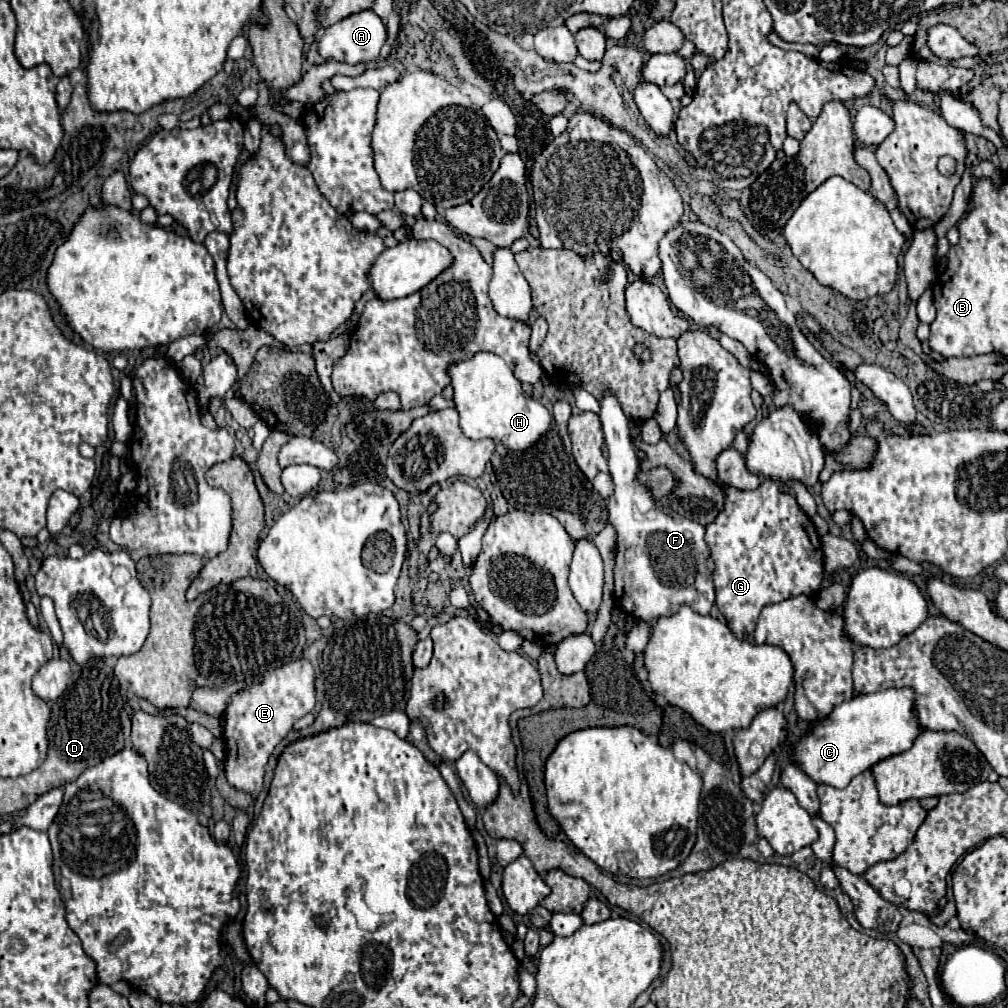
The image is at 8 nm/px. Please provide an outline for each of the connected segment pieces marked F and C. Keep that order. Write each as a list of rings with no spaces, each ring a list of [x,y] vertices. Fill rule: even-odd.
[[[606,392],[600,400],[600,420],[608,442],[608,468],[614,480],[614,494],[608,500],[610,524],[618,530],[616,542],[616,606],[634,620],[654,624],[662,616],[672,616],[680,606],[688,604],[698,614],[710,614],[714,604],[712,570],[708,568],[708,546],[704,542],[704,526],[692,524],[678,514],[656,514],[656,504],[646,486],[636,482],[638,458],[630,440],[628,418],[624,416],[616,396]]]
[[[890,688],[866,696],[856,694],[852,700],[832,708],[824,720],[810,726],[792,748],[792,762],[816,784],[846,788],[854,776],[872,768],[878,760],[908,750],[920,732],[910,688]]]

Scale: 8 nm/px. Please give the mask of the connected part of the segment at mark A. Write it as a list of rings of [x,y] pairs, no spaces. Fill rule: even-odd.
[[[360,10],[328,26],[318,40],[318,52],[328,60],[358,64],[358,62],[370,62],[378,58],[384,42],[386,42],[386,24],[382,22],[382,18],[374,10]]]

